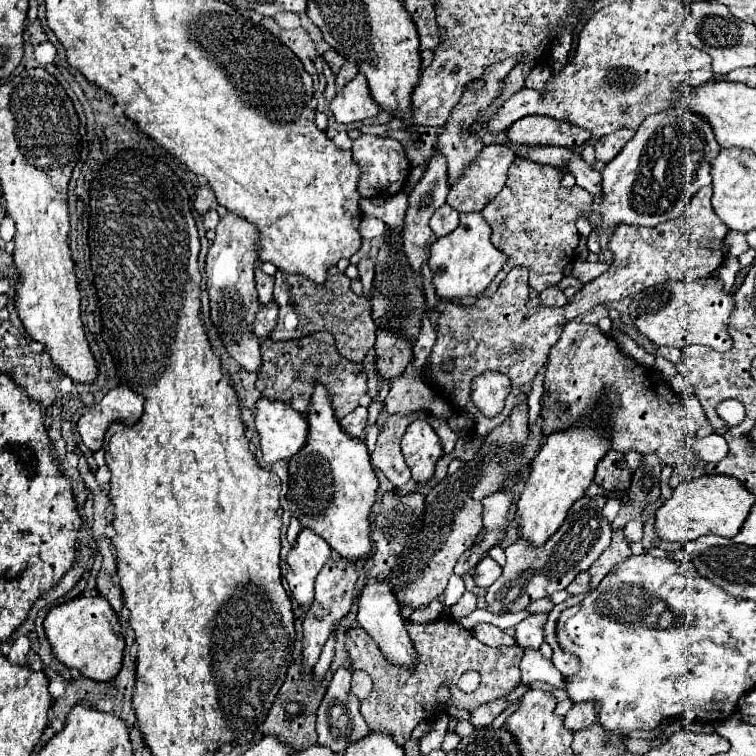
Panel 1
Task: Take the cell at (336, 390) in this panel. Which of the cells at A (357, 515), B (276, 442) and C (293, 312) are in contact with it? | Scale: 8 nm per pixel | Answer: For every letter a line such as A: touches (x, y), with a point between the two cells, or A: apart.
A: touches (329, 398)
B: touches (284, 402)
C: touches (317, 331)

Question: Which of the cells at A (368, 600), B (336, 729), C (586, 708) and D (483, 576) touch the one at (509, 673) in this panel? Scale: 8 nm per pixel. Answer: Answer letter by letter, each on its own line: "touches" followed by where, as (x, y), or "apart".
A: touches (383, 651)
B: touches (363, 717)
C: apart
D: apart

